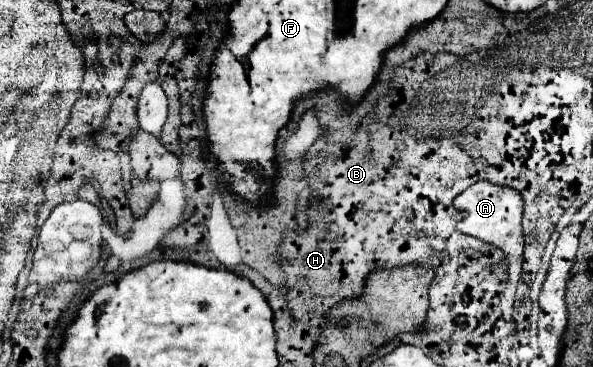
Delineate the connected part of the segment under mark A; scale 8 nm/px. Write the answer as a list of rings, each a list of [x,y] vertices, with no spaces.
[[[477,182],[469,186],[463,194],[459,194],[453,202],[453,206],[463,212],[463,218],[457,222],[457,230],[469,236],[475,236],[483,242],[493,244],[495,248],[503,250],[509,262],[509,276],[515,284],[521,274],[521,262],[523,262],[523,198],[517,190],[495,186],[491,182]]]

